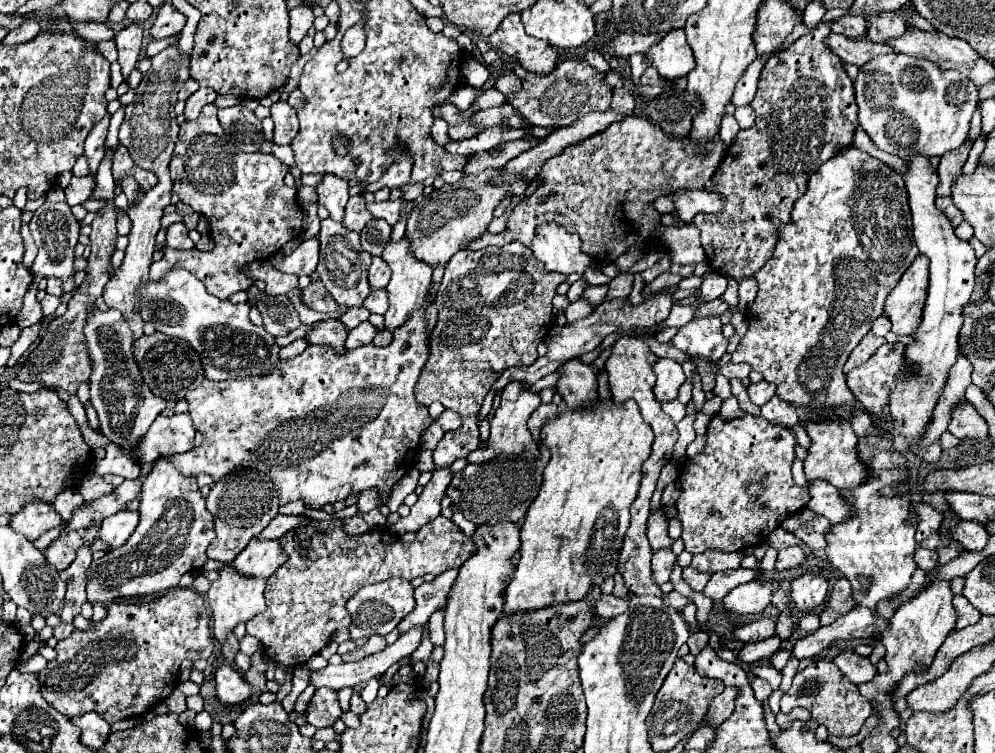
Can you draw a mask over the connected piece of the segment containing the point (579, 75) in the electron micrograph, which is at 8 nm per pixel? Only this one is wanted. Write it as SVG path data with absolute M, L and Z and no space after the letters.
M567 59L559 63L549 75L539 77L535 73L527 73L521 79L521 91L505 95L507 103L511 103L531 125L559 129L567 127L585 113L591 111L607 111L611 107L611 87L605 83L605 73L593 69L585 59Z

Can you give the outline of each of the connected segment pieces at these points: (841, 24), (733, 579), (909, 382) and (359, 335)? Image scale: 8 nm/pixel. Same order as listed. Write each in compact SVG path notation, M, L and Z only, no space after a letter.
M845 15L845 17L837 17L833 19L833 25L831 25L831 31L833 33L843 33L845 37L849 39L859 39L859 37L865 37L865 19L861 19L859 15L851 17L851 15Z
M735 569L735 571L719 571L719 573L713 573L709 585L703 589L703 595L707 595L709 599L713 601L721 601L729 591L733 591L735 587L743 585L743 583L749 583L757 577L757 569Z
M915 153L905 163L905 189L909 195L909 207L911 207L911 221L913 221L913 237L919 247L919 253L925 253L929 257L929 289L927 289L927 301L923 307L921 323L915 329L913 343L905 347L905 367L915 367L917 373L897 373L897 387L889 393L889 417L893 423L891 437L893 447L899 453L913 453L923 463L933 465L941 457L941 445L931 443L925 449L919 449L927 425L933 419L933 411L937 407L937 401L943 393L945 381L949 377L949 371L953 363L957 361L957 333L963 325L961 309L969 303L969 297L975 287L975 265L977 257L973 253L973 247L967 241L961 241L955 235L955 227L949 223L947 215L935 207L935 189L937 189L937 173L929 163L929 157Z
M363 321L361 325L357 325L355 329L349 331L349 335L347 335L347 339L345 339L345 347L347 347L347 349L357 349L357 347L361 347L361 345L367 345L367 343L373 341L375 333L377 333L375 327L373 327L369 321Z

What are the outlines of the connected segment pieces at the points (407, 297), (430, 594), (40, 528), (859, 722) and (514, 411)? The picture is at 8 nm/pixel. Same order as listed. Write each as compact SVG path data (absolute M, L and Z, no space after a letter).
M403 237L398 241L397 245L391 241L391 238L388 239L381 257L387 261L389 269L391 269L391 281L389 285L385 287L387 291L387 297L389 297L389 311L385 313L385 329L389 331L395 331L397 327L401 327L405 323L405 319L409 317L409 313L413 309L417 309L417 305L423 303L425 299L425 293L427 293L427 287L431 283L431 273L433 273L433 267L419 261L417 257L413 257L410 249L410 241L407 237Z
M449 569L441 575L437 575L433 581L417 587L415 589L417 607L413 609L413 613L409 613L409 617L405 617L405 621L401 621L399 629L405 631L405 629L411 629L413 625L425 625L435 611L445 609L449 591L451 591L457 575L459 575L459 569Z
M33 499L33 501L25 503L23 509L19 513L13 513L11 521L9 521L13 531L23 533L29 541L35 541L39 535L43 535L45 531L49 531L53 527L59 527L61 523L63 523L63 519L53 509L53 505L47 501L41 501L41 499Z
M817 661L815 665L807 667L805 671L797 673L793 679L791 689L785 693L780 701L780 711L787 713L795 707L807 707L817 723L823 723L831 735L837 737L851 737L857 735L871 715L871 705L859 693L857 685L853 685L833 661Z
M511 381L503 389L499 407L495 409L495 415L491 421L491 435L487 439L489 445L485 449L475 449L473 453L469 453L467 461L469 463L481 463L481 461L487 461L489 457L495 457L497 453L539 453L539 445L527 429L527 419L539 405L541 405L539 393L531 391L523 381Z

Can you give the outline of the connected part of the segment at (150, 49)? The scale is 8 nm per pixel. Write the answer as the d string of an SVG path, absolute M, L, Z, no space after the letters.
M179 35L169 37L169 39L163 39L163 41L151 41L151 43L147 45L147 49L145 49L145 57L153 57L153 55L157 55L159 51L163 51L169 43L173 43L173 41L177 41L177 39L179 39Z

